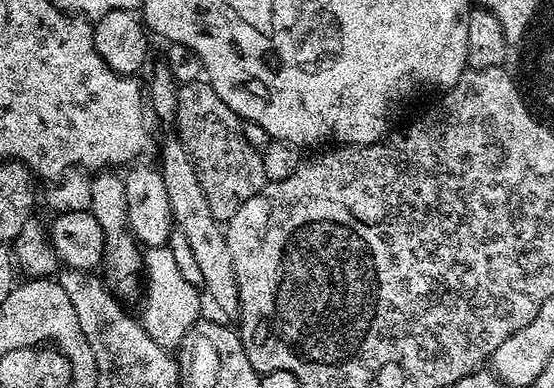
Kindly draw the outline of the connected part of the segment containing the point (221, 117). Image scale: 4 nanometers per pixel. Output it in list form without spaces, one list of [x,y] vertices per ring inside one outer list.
[[[209,80],[193,81],[187,85],[178,85],[176,111],[172,122],[178,128],[176,139],[188,151],[192,163],[196,167],[196,175],[200,179],[200,187],[204,187],[204,195],[208,198],[208,207],[212,207],[212,215],[220,222],[228,222],[252,195],[256,195],[266,186],[264,163],[261,152],[250,146],[242,130],[243,120],[237,117],[216,95]]]

